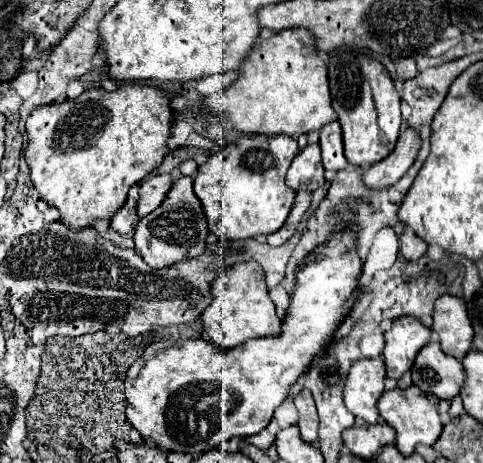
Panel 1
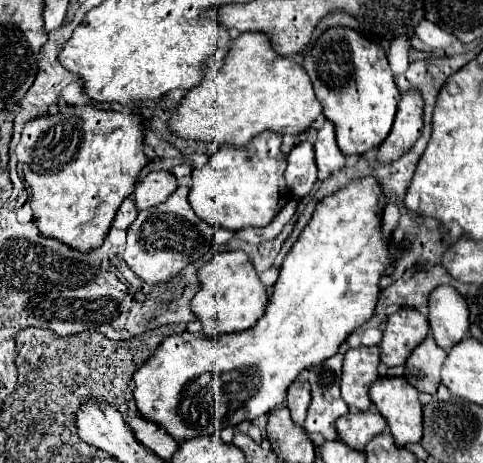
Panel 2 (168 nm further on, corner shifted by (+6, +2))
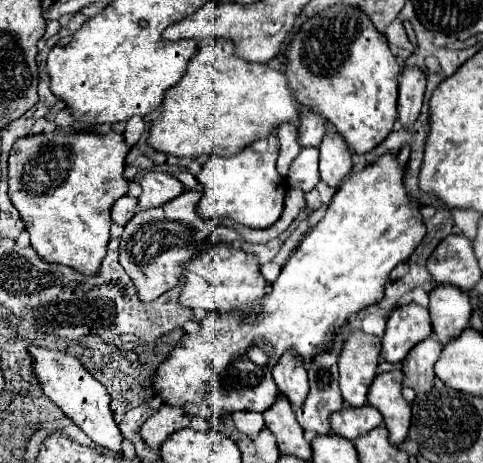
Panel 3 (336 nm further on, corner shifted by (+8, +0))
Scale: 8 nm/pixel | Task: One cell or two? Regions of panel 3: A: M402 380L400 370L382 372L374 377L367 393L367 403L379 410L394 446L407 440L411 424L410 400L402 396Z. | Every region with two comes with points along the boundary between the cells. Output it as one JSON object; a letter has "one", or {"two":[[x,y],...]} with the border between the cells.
{"A":"one"}

